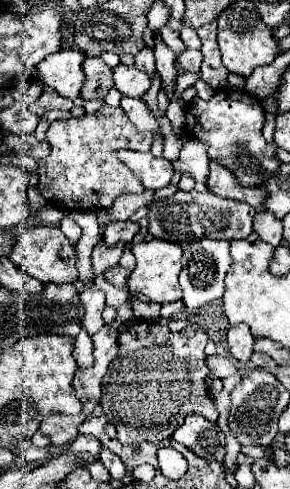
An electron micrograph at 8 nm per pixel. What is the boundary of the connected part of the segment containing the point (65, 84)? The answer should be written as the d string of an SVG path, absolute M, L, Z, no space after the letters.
M62 48L52 56L44 58L36 66L36 70L44 86L54 88L64 98L76 100L84 84L84 72L82 72L84 58L86 56L80 50Z

